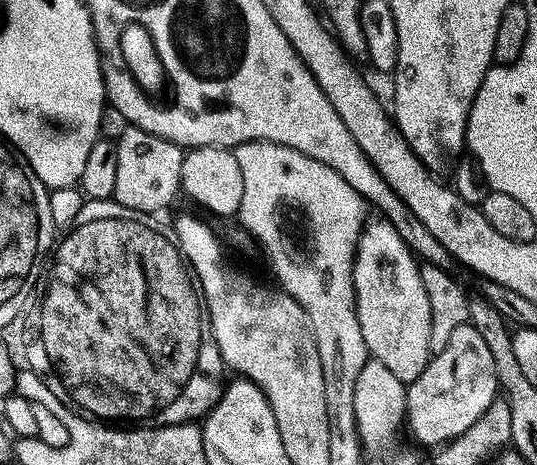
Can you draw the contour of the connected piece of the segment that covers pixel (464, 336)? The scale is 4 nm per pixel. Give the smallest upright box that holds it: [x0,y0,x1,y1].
[406,324,499,447]

